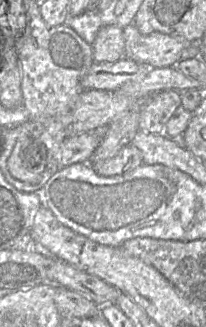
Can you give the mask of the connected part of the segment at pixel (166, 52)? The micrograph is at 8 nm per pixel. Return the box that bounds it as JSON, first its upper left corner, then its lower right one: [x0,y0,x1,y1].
[123,24,188,68]

